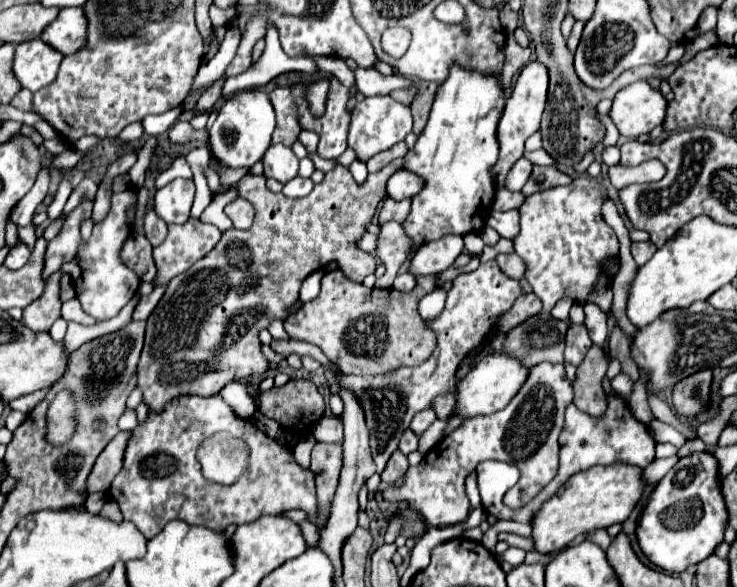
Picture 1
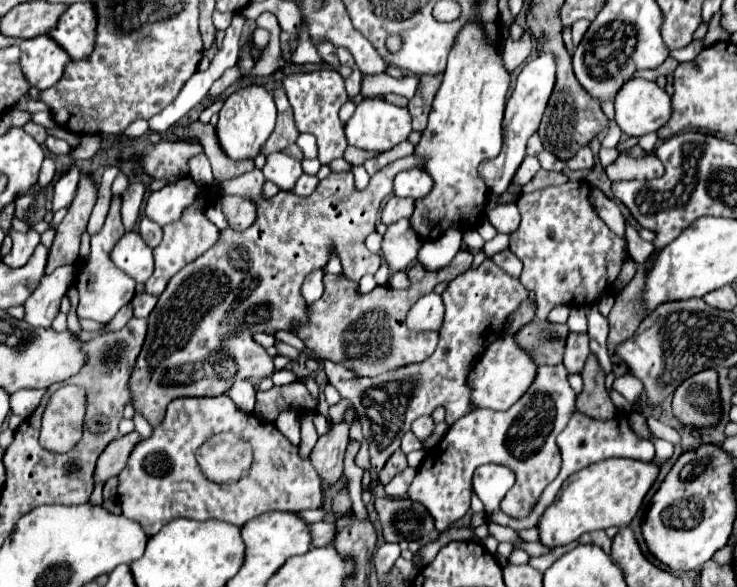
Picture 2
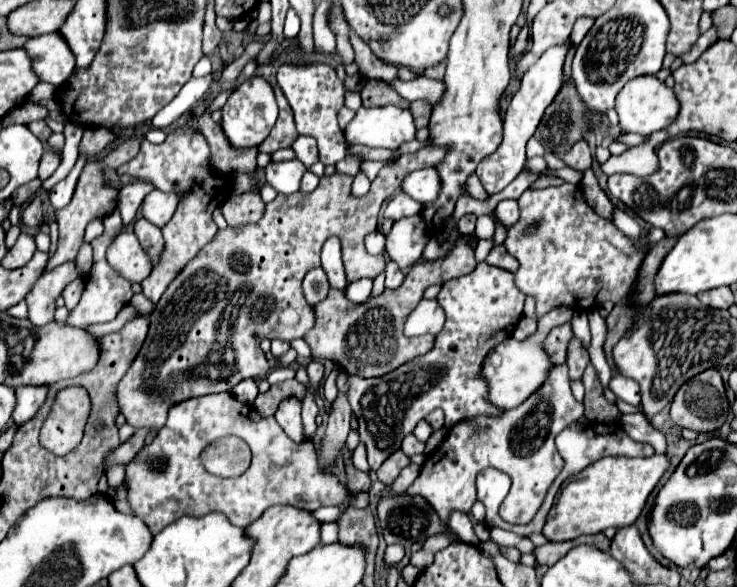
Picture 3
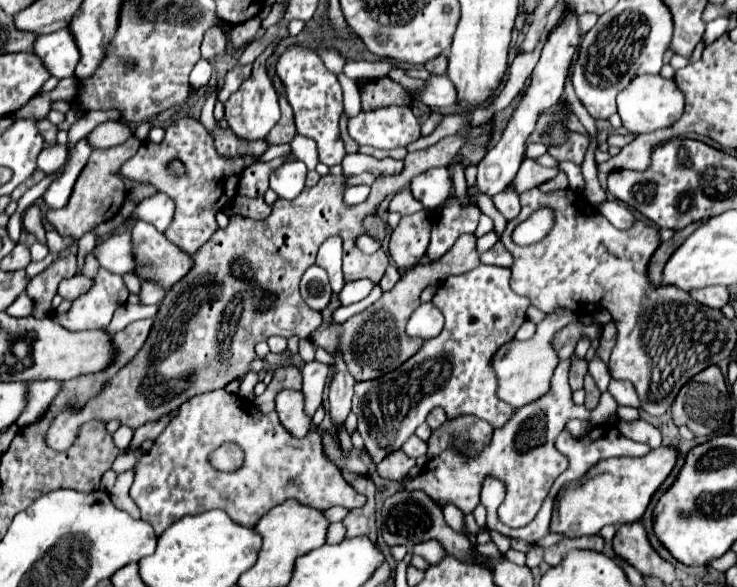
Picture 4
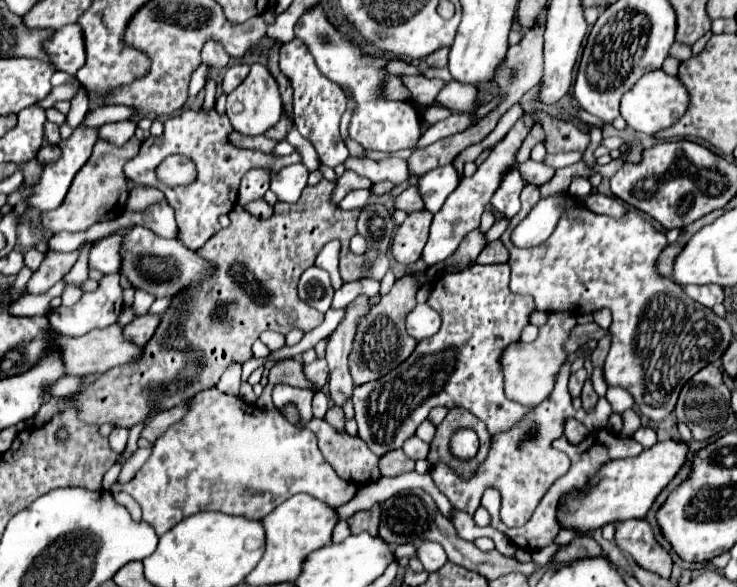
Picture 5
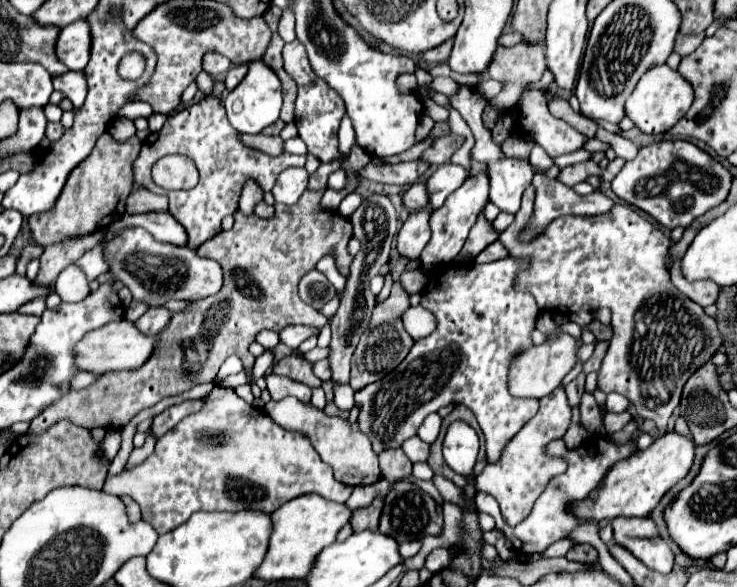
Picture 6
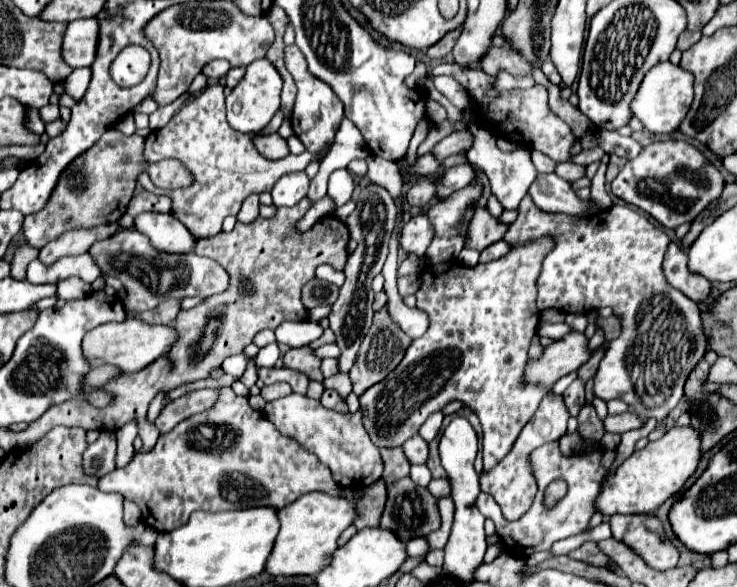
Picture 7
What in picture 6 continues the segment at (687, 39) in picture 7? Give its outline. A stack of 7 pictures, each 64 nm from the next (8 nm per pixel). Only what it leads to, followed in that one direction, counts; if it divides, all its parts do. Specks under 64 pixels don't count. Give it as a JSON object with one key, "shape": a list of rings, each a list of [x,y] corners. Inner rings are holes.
{"shape":[[[704,34],[688,36],[688,40],[686,40],[686,36],[678,36],[678,38],[676,38],[674,52],[678,52],[680,56],[688,56],[688,54],[692,54],[692,52],[702,44],[702,40],[704,40]]]}

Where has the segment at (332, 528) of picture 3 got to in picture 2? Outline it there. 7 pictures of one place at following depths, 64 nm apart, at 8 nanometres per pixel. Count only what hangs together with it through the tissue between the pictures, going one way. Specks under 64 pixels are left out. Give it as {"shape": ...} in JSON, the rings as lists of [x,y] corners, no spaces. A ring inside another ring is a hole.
{"shape":[[[316,522],[310,524],[310,536],[312,536],[312,546],[326,546],[332,538],[334,526],[330,522]]]}

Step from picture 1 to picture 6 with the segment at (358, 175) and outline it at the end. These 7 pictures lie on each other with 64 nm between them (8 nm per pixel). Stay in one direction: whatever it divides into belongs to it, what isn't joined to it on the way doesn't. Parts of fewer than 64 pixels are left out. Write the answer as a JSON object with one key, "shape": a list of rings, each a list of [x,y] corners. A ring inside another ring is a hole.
{"shape":[[[352,192],[352,194],[348,194],[348,196],[340,202],[338,212],[340,212],[342,216],[350,216],[360,204],[362,204],[362,196],[360,196],[358,192]]]}

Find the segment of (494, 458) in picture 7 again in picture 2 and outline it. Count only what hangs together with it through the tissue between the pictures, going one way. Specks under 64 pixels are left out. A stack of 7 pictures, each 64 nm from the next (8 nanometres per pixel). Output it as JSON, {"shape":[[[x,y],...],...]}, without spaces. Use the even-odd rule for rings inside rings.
{"shape":[[[484,260],[476,270],[468,270],[456,276],[448,284],[448,290],[442,294],[442,298],[446,314],[438,330],[438,348],[428,360],[420,364],[410,364],[376,378],[362,378],[340,364],[316,356],[316,352],[310,348],[304,348],[308,358],[316,358],[324,364],[330,384],[356,408],[362,434],[370,444],[370,464],[374,472],[380,472],[386,460],[400,448],[400,438],[410,430],[410,424],[418,416],[432,414],[436,406],[444,406],[446,422],[452,426],[458,418],[474,410],[470,404],[470,388],[466,378],[482,352],[502,334],[508,316],[520,306],[524,298],[528,298],[528,290],[520,284],[518,278],[508,276],[492,260]]]}

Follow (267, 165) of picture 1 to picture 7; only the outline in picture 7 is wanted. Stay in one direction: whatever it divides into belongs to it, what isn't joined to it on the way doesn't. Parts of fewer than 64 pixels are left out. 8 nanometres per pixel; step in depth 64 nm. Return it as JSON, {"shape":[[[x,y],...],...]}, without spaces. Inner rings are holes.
{"shape":[[[290,172],[288,176],[282,176],[272,188],[274,206],[296,206],[306,196],[306,192],[308,192],[306,172]]]}

